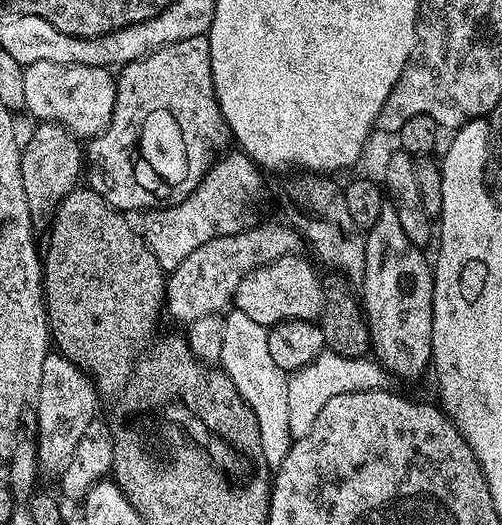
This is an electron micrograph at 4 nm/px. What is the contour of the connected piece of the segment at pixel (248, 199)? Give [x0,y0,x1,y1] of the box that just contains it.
[143,152,265,272]

